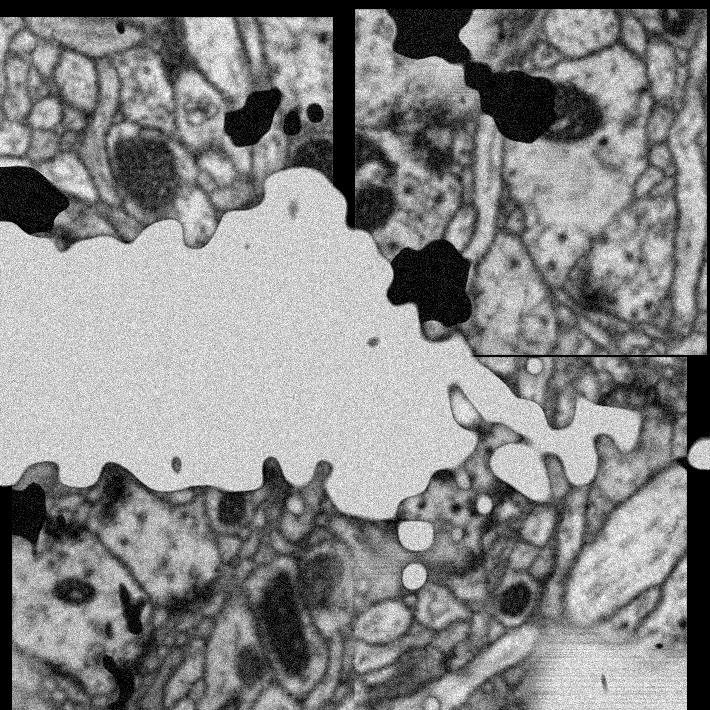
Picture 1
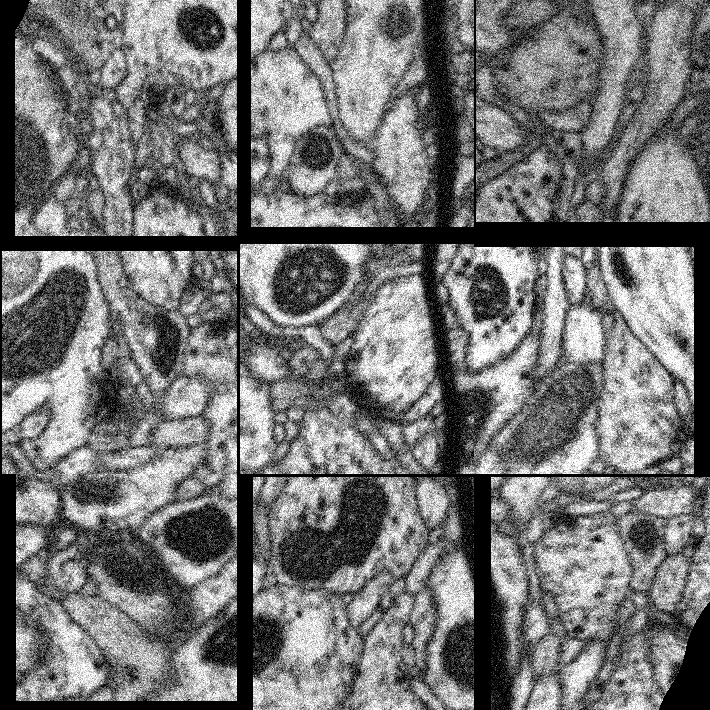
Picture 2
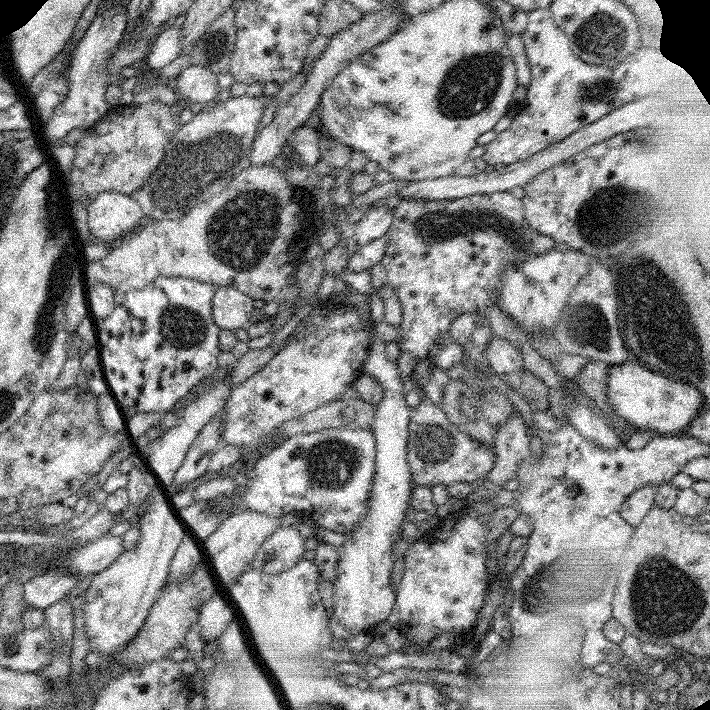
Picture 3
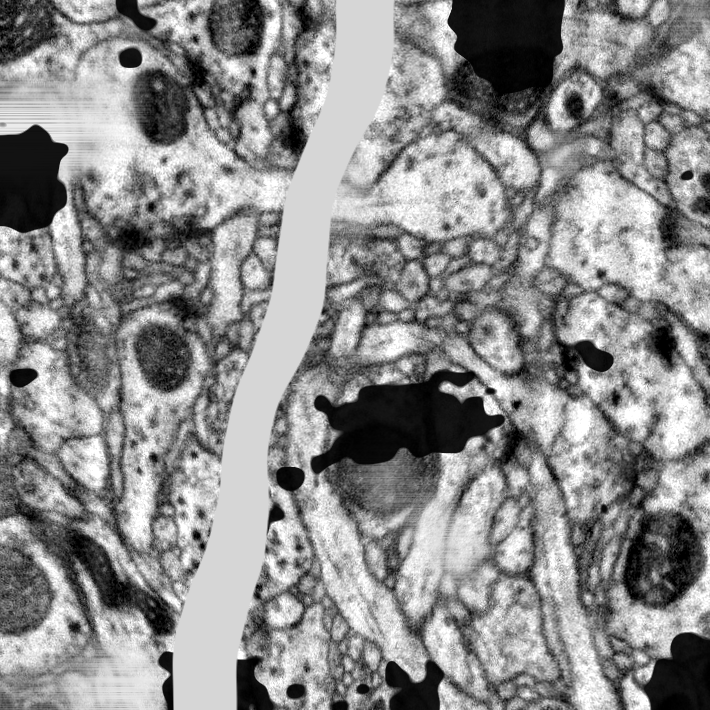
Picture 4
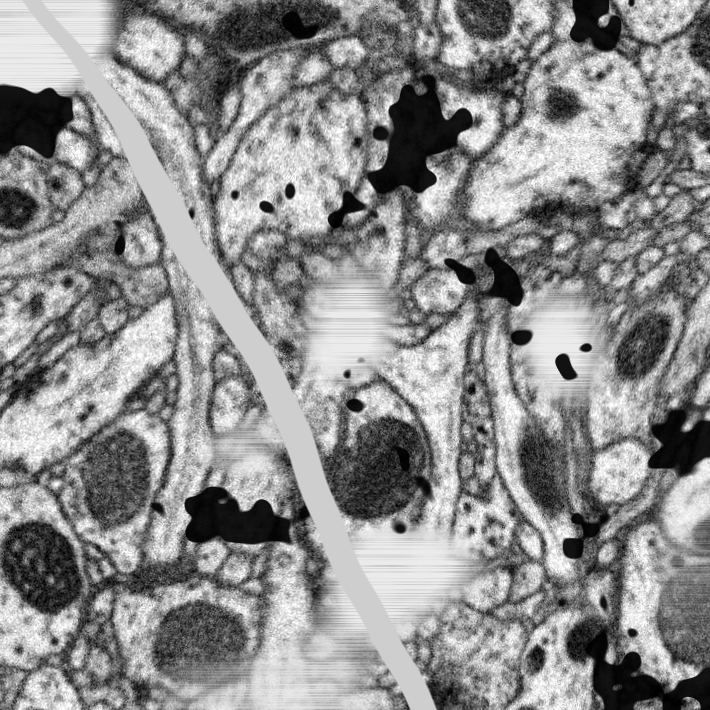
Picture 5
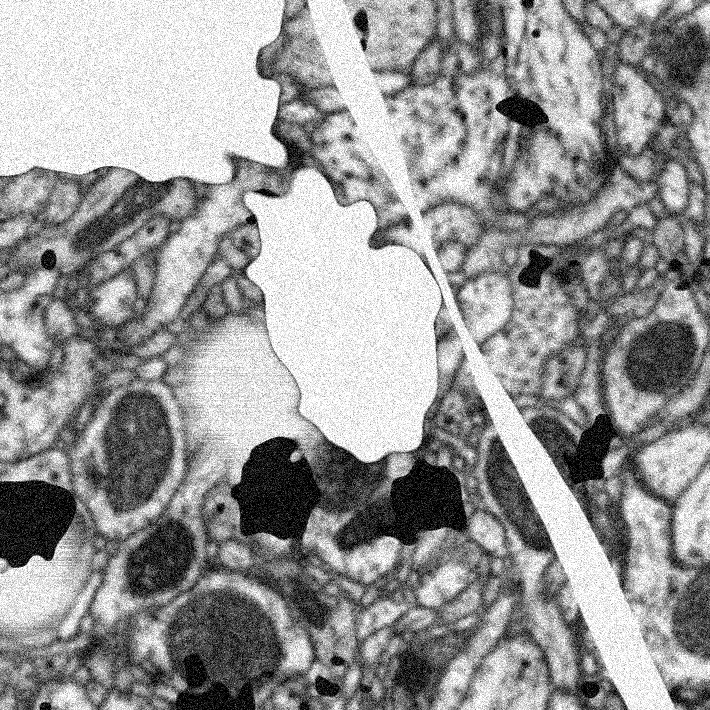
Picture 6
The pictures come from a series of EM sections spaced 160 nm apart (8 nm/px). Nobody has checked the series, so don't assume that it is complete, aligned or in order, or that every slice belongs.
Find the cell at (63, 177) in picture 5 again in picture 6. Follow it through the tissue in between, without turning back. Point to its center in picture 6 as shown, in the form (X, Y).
(64, 200)

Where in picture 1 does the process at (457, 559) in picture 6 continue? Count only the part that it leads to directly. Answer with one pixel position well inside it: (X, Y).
(385, 622)

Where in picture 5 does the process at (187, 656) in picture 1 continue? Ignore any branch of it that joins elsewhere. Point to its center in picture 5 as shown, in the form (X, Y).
(235, 570)

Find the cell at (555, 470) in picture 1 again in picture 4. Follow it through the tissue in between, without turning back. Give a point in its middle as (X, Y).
(86, 460)

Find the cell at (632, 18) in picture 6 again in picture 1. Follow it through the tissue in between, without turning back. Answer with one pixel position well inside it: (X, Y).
(580, 22)

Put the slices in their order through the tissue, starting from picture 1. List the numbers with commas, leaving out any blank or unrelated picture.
1, 2, 3, 4, 5, 6

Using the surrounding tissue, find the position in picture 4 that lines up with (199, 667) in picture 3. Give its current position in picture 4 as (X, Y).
(533, 672)

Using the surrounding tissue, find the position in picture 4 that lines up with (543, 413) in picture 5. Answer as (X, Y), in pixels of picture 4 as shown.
(148, 408)

